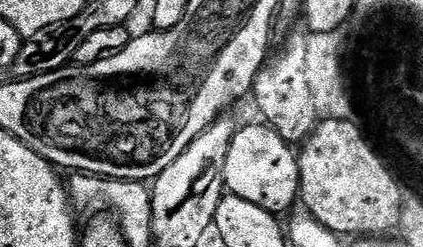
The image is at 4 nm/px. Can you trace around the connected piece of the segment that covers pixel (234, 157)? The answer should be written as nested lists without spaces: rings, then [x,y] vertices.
[[[267,123],[237,127],[232,133],[230,150],[226,154],[224,186],[231,195],[246,198],[262,210],[283,214],[300,195],[300,161],[298,152],[287,140],[283,140]]]

